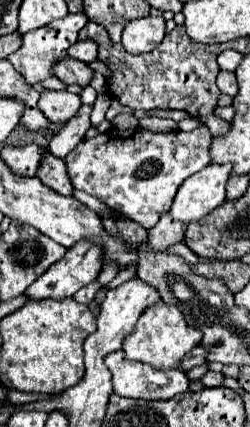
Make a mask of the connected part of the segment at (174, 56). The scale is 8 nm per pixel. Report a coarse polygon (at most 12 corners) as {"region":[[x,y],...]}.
{"region":[[92,20],[124,106],[184,110],[212,136],[228,128],[212,110],[216,56],[226,44],[192,42],[184,26],[154,52],[132,56]]}

